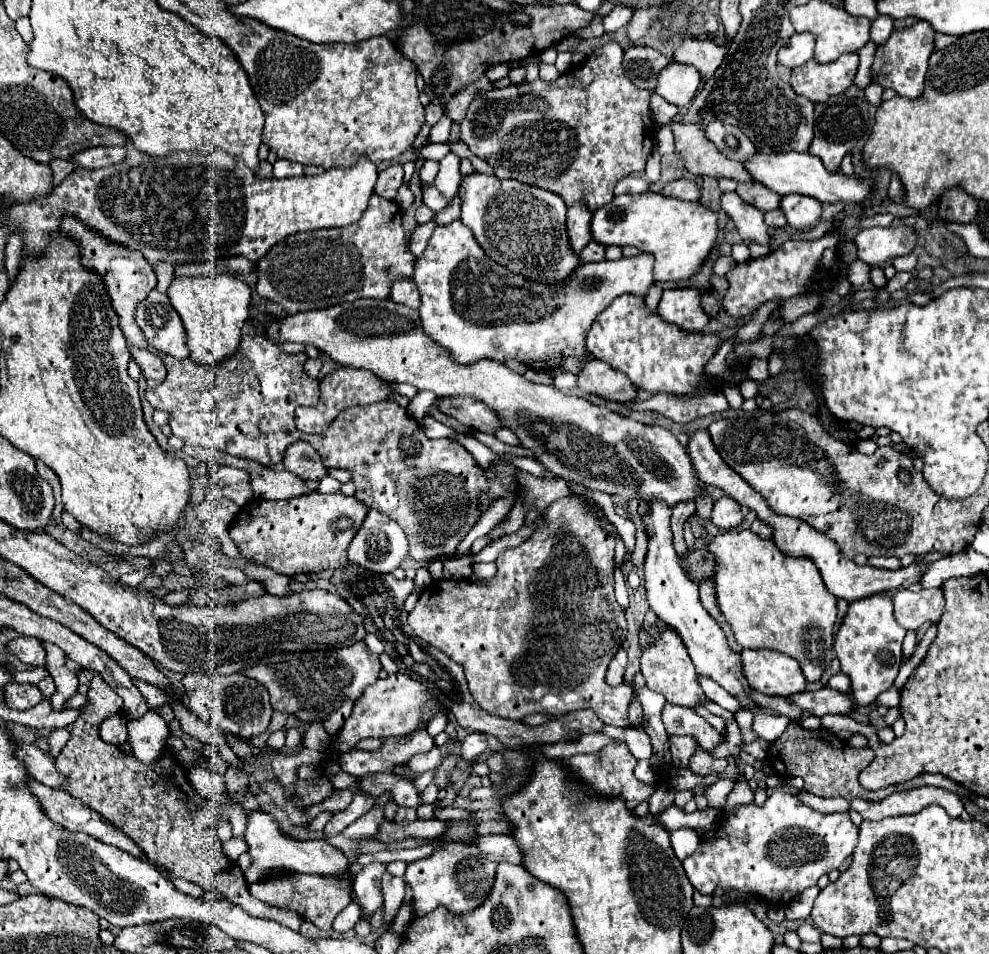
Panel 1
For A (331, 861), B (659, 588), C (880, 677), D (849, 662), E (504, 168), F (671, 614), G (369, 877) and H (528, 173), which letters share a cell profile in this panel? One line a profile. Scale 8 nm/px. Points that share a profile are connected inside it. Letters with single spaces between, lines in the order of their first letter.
A
B F
C D
E H
G

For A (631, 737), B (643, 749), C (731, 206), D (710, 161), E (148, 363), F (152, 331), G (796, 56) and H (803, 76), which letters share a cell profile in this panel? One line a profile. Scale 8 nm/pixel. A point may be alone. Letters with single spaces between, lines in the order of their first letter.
A B
C
D
E
F
G
H

